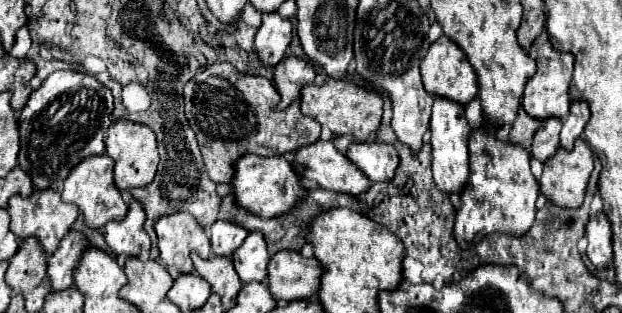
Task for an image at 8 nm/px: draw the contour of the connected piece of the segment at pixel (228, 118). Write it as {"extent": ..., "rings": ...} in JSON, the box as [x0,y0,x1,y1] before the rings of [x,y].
{"extent":[184,62,322,184],"rings":[[[230,62],[212,64],[188,80],[184,86],[186,118],[190,128],[196,132],[208,176],[214,184],[230,184],[234,178],[236,160],[248,152],[280,156],[320,138],[322,128],[314,118],[302,116],[300,128],[300,102],[292,102],[292,106],[284,110],[274,110],[278,100],[280,94],[270,80],[240,74]]]}

